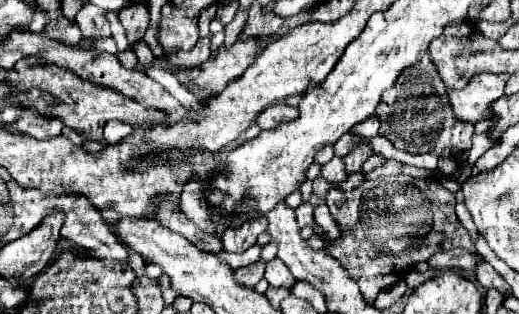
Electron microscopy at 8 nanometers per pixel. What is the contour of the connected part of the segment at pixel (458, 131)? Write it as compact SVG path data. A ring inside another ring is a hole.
M423 55L413 67L407 67L397 77L393 89L385 91L375 117L381 121L379 135L387 137L397 149L409 153L441 153L441 151L469 151L475 127L461 119L455 119L451 103L447 99L447 87L441 81L435 63L429 55Z

